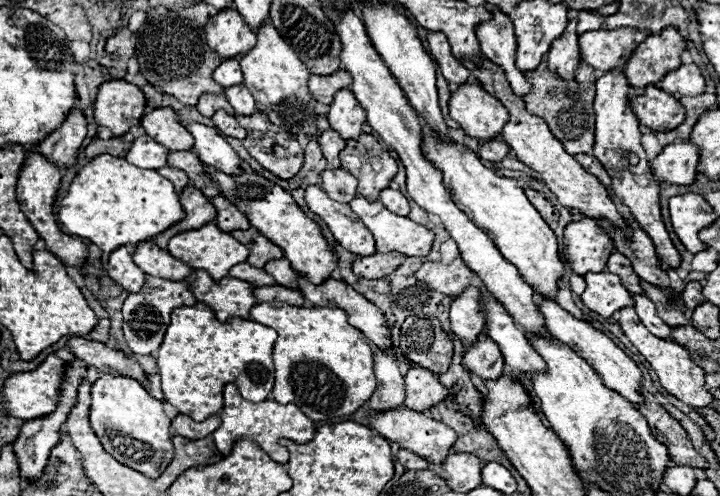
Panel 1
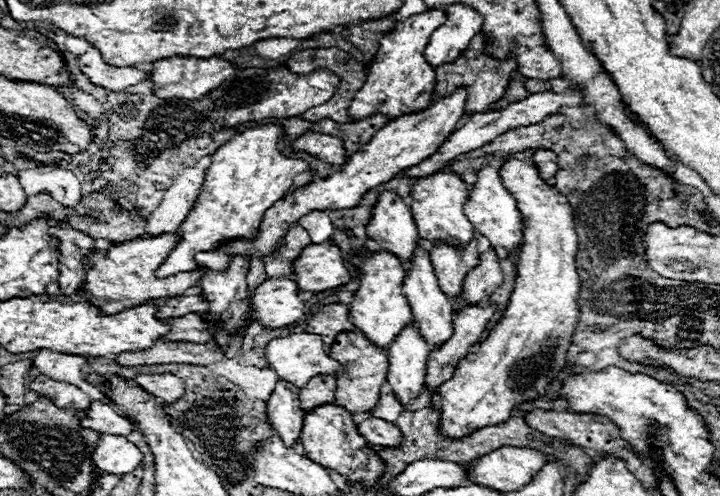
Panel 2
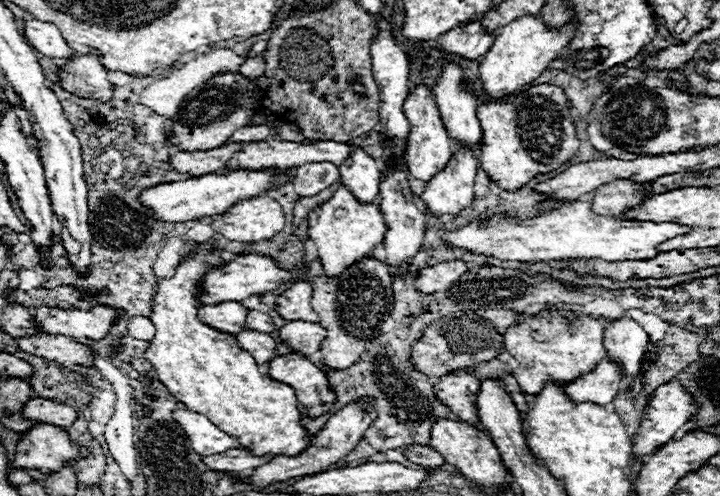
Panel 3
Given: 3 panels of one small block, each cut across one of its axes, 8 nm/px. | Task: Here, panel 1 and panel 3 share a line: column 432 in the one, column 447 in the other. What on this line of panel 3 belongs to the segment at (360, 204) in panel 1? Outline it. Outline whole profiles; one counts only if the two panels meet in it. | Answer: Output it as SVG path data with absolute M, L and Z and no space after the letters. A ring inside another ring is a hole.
M576 200L558 210L546 210L530 220L512 218L504 222L500 216L494 216L486 226L480 226L480 220L444 234L444 240L468 248L472 254L490 254L502 260L520 260L520 262L550 262L550 260L570 260L570 258L598 258L604 262L622 262L622 260L650 260L658 254L656 246L676 238L678 234L690 232L688 226L674 222L642 222L642 220L620 220L610 216L600 216L592 212L590 200Z

